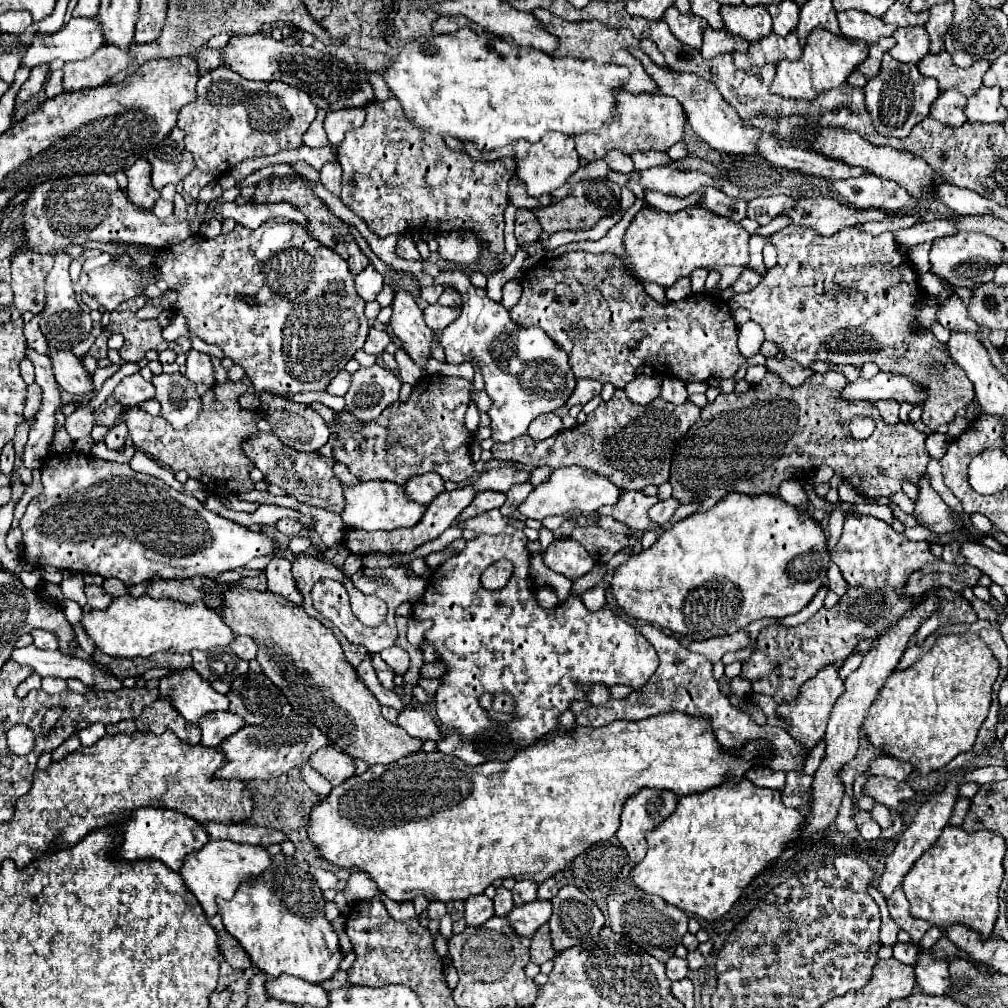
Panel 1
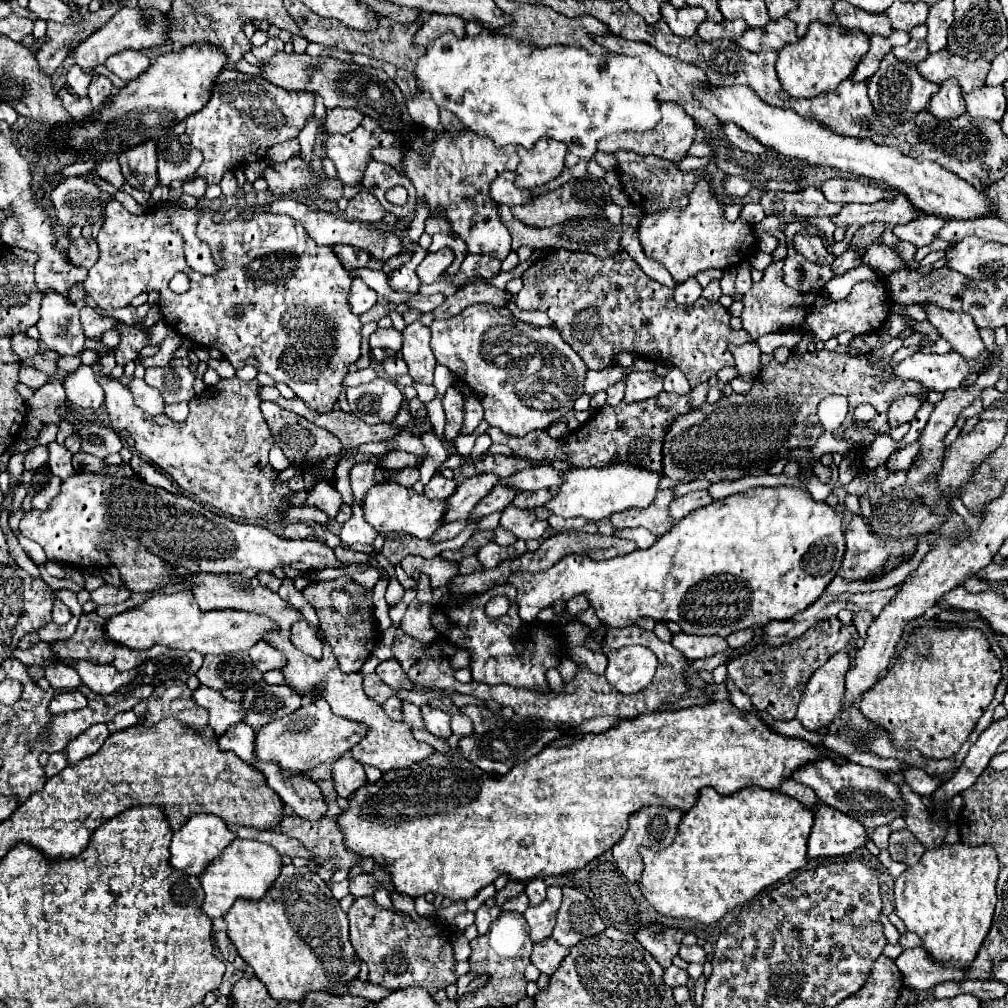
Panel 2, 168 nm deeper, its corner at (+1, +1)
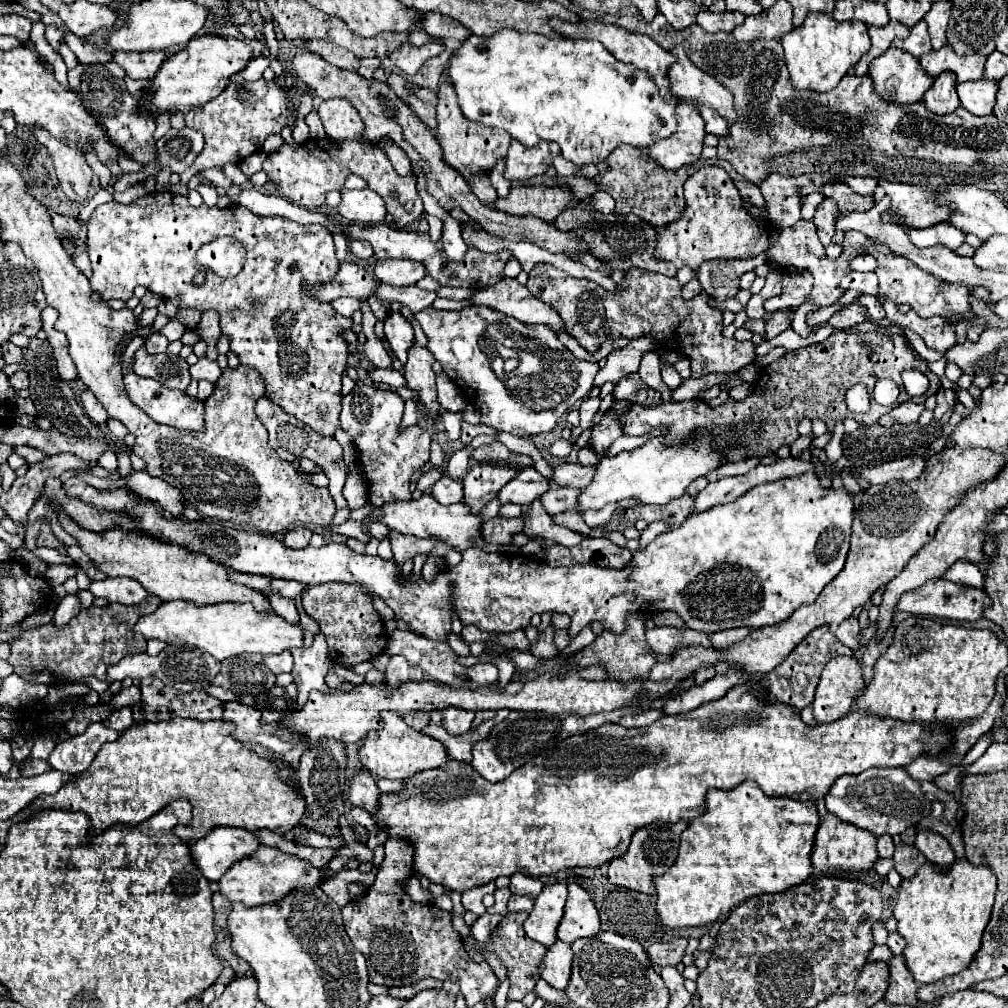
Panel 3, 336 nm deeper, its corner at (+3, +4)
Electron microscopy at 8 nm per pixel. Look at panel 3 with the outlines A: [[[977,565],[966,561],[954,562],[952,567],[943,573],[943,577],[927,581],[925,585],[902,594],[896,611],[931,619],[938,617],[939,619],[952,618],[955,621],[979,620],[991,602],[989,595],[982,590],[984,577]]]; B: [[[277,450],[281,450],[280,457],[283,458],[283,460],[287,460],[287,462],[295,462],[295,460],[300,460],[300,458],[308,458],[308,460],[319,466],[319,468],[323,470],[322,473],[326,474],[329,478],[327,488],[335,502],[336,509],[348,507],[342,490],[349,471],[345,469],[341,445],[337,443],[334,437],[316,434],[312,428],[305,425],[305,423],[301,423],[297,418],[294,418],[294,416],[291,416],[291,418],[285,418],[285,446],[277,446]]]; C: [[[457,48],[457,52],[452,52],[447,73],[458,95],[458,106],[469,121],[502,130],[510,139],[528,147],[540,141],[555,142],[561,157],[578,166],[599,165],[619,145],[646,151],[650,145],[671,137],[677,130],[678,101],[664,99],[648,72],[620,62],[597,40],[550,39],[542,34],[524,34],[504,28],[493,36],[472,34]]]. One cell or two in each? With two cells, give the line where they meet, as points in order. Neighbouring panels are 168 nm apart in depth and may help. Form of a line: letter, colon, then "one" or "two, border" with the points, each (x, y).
A: two, border (941, 577), (965, 586), (981, 589)
B: one
C: one

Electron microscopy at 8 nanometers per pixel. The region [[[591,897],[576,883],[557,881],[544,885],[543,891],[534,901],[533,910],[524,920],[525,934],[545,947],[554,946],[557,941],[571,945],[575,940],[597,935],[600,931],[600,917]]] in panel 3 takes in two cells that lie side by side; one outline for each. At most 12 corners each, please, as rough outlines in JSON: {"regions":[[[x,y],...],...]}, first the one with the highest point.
{"regions":[[[544,885],[524,920],[531,940],[551,947],[564,916],[568,885]],[[568,883],[558,941],[600,931],[599,911],[579,884]]]}

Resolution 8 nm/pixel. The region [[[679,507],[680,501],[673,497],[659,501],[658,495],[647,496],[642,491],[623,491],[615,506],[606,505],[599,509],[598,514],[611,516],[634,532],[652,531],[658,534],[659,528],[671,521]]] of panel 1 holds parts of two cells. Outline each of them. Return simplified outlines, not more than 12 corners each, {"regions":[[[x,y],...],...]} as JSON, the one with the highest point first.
{"regions":[[[623,491],[615,506],[598,514],[611,516],[634,532],[661,526],[651,522],[649,510],[658,495]],[[659,501],[649,510],[650,520],[662,527],[671,521],[680,501]]]}

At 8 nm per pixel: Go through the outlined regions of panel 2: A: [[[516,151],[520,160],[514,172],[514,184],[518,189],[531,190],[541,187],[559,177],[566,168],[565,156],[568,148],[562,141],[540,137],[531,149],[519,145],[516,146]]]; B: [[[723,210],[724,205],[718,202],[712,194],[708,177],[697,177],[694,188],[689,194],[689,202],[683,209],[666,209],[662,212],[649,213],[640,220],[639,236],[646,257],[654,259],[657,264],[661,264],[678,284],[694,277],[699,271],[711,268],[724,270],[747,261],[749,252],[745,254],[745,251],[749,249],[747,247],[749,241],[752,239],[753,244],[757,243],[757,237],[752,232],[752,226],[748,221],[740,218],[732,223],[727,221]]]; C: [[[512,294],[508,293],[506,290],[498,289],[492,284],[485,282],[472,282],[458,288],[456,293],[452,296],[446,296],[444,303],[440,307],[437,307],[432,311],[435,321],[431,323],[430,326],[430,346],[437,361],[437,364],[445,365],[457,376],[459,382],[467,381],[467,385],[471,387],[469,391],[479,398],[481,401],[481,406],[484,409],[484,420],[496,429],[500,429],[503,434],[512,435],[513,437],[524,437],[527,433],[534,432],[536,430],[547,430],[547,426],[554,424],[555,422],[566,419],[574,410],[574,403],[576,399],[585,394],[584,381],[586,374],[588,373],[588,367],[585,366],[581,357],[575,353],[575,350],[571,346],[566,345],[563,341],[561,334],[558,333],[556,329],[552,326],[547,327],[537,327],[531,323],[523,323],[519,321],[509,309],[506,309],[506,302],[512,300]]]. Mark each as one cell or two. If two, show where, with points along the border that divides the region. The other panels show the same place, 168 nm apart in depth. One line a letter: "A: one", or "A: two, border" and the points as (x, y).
A: one
B: one
C: two, border (504, 306), (495, 307), (488, 303), (471, 304), (457, 314), (435, 320)

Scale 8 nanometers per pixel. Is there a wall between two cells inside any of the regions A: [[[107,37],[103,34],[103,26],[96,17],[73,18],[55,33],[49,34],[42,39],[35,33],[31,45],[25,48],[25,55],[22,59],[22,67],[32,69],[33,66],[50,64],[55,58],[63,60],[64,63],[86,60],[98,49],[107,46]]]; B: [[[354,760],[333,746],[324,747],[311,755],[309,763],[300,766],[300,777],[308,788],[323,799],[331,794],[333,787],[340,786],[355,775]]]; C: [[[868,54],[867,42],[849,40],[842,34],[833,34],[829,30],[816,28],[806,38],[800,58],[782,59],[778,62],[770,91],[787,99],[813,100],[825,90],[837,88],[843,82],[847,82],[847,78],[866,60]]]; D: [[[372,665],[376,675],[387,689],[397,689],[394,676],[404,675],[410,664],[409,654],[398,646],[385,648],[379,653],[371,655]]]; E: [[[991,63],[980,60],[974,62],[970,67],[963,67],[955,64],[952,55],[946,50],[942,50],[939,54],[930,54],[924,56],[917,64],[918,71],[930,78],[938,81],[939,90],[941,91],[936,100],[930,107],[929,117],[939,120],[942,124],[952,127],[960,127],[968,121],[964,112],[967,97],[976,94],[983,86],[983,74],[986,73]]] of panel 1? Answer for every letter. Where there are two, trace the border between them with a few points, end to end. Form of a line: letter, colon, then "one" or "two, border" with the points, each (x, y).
A: one
B: two, border (309, 763), (321, 775), (332, 787)
C: one
D: two, border (379, 652), (379, 655), (394, 670), (395, 674)
E: two, border (941, 92), (954, 88), (958, 89), (966, 97)

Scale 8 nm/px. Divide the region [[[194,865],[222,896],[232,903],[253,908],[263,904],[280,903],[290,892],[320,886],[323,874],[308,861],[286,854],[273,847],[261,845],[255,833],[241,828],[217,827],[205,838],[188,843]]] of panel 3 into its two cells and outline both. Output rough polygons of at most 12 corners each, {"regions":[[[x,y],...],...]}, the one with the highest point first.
{"regions":[[[225,826],[188,845],[213,887],[230,866],[257,853],[255,833]],[[262,845],[219,879],[253,908],[320,886],[321,869]]]}

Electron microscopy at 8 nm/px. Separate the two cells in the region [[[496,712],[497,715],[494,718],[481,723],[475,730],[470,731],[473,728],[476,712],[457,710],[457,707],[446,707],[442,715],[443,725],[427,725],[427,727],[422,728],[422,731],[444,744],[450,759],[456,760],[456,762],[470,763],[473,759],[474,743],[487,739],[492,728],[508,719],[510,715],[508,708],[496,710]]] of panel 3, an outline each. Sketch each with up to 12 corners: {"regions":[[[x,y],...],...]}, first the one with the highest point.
{"regions":[[[446,707],[444,731],[463,735],[473,728],[475,711]],[[508,708],[463,735],[442,726],[422,731],[444,744],[450,759],[470,763],[474,743],[487,739],[492,728],[508,719]]]}

